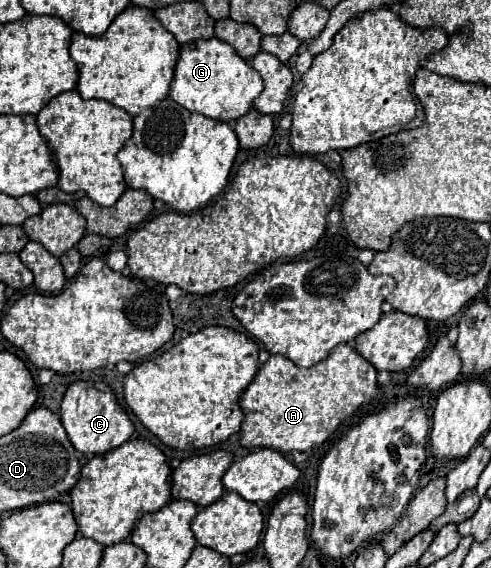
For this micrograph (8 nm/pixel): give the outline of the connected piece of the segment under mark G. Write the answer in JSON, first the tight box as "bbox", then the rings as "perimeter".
{"bbox":[169,37,263,123],"perimeter":[[[211,37],[199,39],[197,43],[181,45],[169,91],[169,97],[173,97],[175,103],[179,103],[181,107],[197,111],[215,121],[233,123],[235,119],[245,115],[245,111],[249,111],[249,107],[253,105],[261,91],[263,91],[261,77],[257,75],[257,71],[253,71],[253,67],[245,59],[241,59],[233,51],[233,47],[229,47],[229,43]]]}

